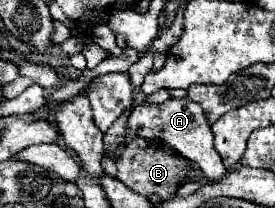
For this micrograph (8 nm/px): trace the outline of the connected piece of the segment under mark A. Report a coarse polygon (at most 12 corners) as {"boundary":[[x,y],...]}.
{"boundary":[[193,101],[141,103],[127,125],[195,161],[209,181],[227,173]]}

